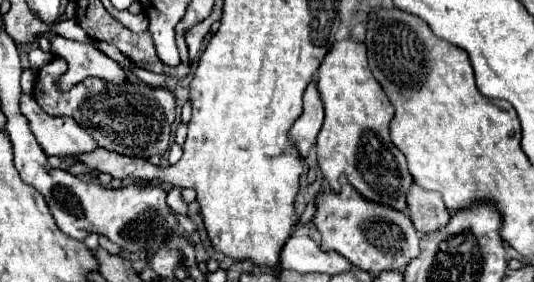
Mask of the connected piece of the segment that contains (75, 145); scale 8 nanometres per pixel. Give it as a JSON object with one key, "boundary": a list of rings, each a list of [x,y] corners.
{"boundary":[[[22,94],[20,100],[21,113],[28,119],[30,132],[46,156],[76,156],[96,148],[94,138],[74,118],[48,116],[32,95]]]}

